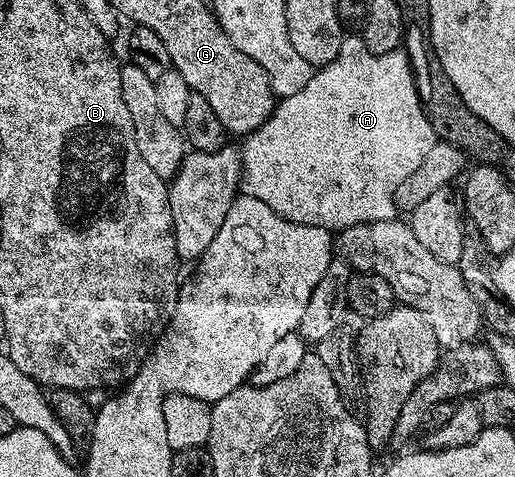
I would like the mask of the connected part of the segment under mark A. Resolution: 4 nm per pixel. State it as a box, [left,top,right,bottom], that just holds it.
[241,50,436,233]

